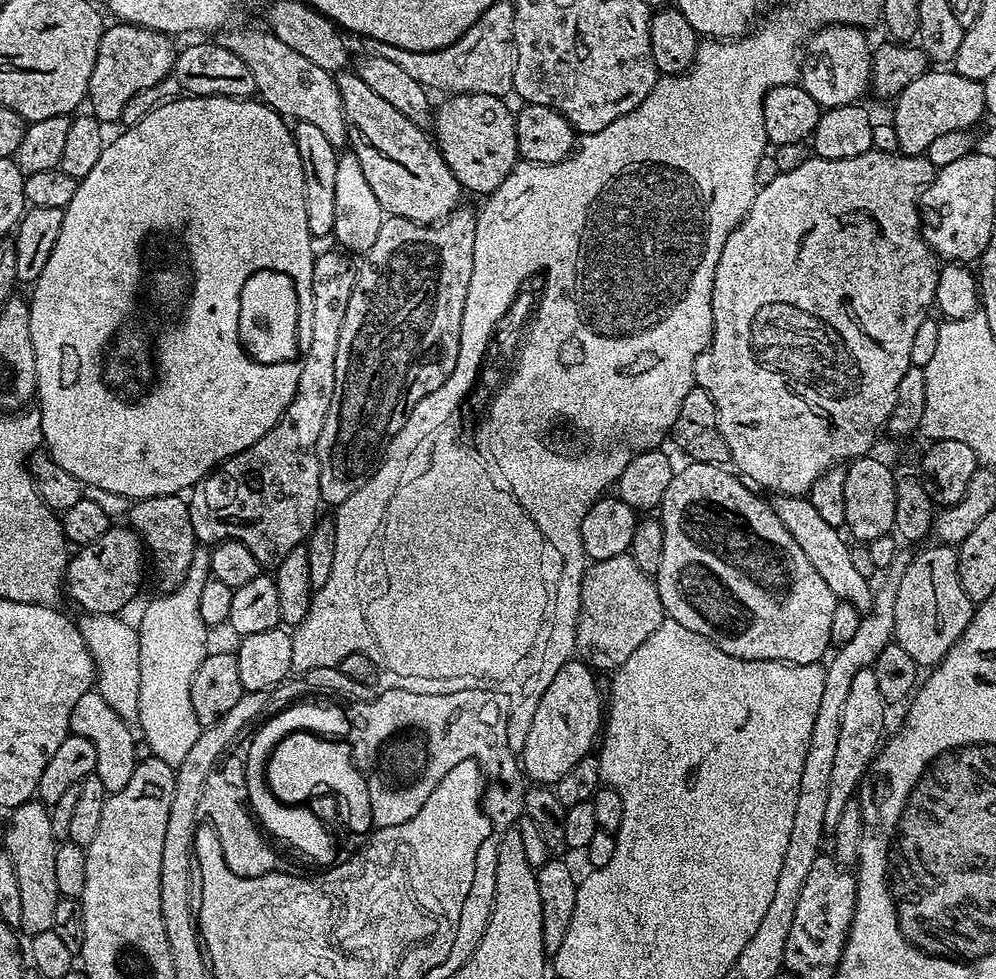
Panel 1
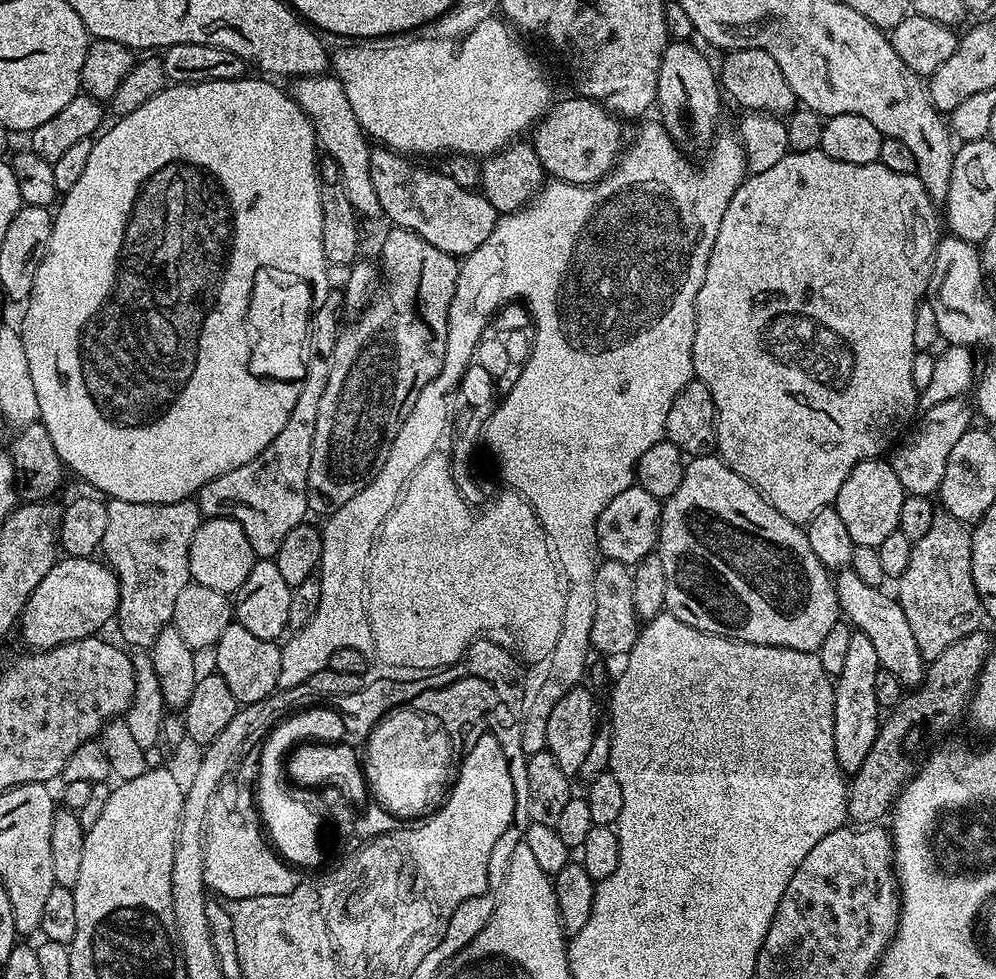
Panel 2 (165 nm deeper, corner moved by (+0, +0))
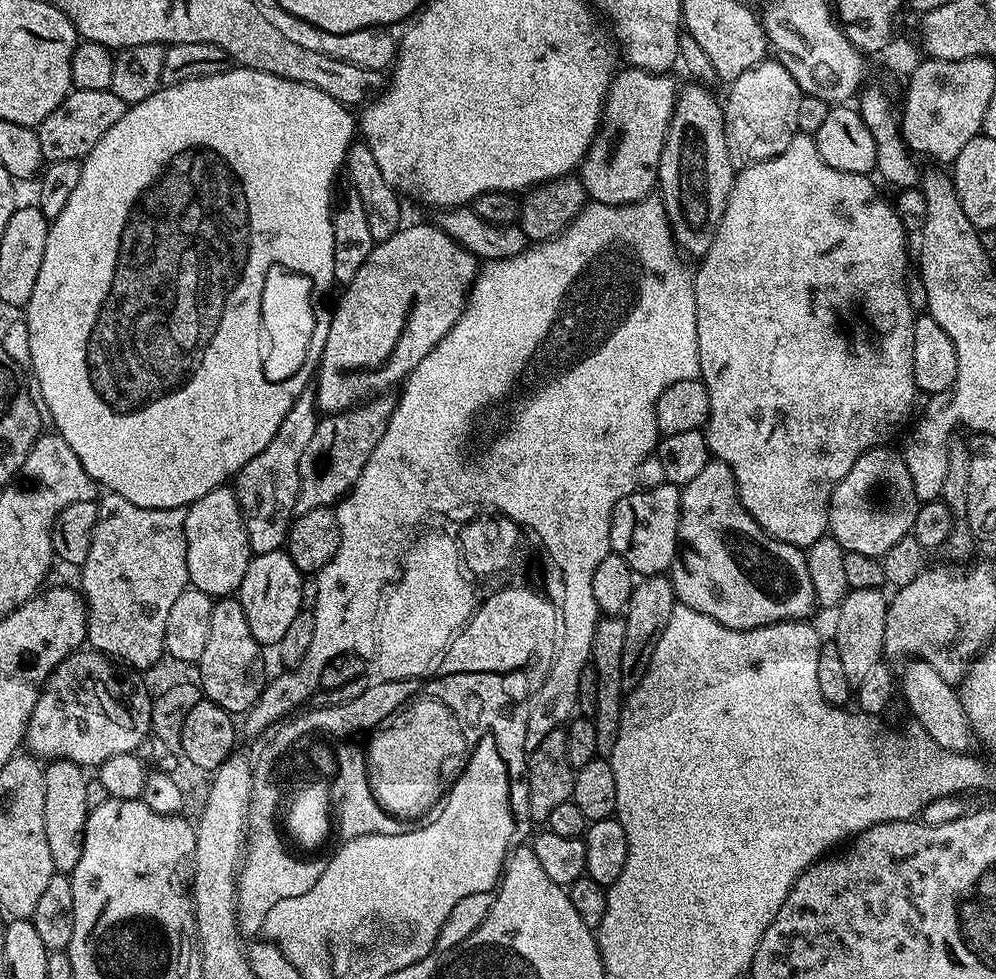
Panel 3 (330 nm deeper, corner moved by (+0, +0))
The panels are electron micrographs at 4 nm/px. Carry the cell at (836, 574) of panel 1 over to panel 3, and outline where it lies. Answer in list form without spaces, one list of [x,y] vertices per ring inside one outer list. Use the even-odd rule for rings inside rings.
[[[909,659],[904,666],[904,673],[900,672],[898,676],[898,690],[902,696],[904,694],[904,700],[913,718],[917,720],[913,721],[919,728],[926,730],[930,738],[934,738],[939,748],[951,752],[968,752],[971,744],[974,744],[974,737],[957,689],[948,684],[946,678],[942,678],[942,674],[930,666],[930,662]]]

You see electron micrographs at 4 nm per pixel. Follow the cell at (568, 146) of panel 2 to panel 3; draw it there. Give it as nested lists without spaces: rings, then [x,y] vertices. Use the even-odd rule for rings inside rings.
[[[631,66],[621,67],[613,76],[604,100],[600,130],[578,169],[589,201],[617,208],[620,204],[633,204],[653,195],[660,175],[662,146],[678,95],[678,84],[670,77]]]

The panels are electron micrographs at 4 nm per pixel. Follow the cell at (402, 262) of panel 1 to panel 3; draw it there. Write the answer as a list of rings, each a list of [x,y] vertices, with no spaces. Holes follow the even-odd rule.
[[[381,394],[357,404],[355,408],[317,419],[314,438],[310,438],[306,450],[302,450],[300,485],[296,495],[297,513],[332,508],[351,492],[362,470],[368,466],[374,446],[382,443],[386,426],[392,423],[394,400],[390,397],[391,395]]]

